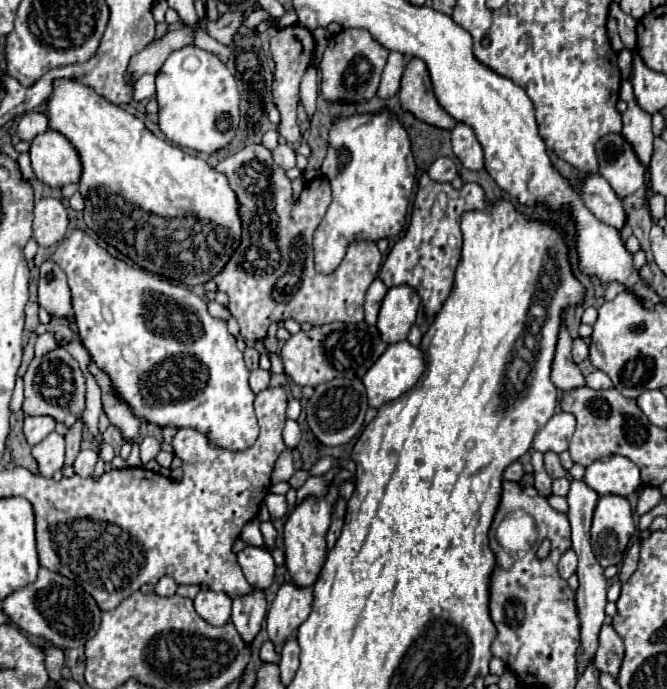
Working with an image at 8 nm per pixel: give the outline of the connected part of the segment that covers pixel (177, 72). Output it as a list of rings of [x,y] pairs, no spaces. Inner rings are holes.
[[[197,46],[175,50],[155,76],[159,128],[177,146],[197,152],[215,152],[225,148],[239,126],[239,90],[233,74],[211,52]]]

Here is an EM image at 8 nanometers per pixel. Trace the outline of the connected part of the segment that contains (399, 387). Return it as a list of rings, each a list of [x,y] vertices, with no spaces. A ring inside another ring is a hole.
[[[407,340],[389,344],[385,354],[381,354],[381,358],[363,376],[369,406],[379,408],[385,402],[391,402],[395,398],[399,398],[403,392],[407,392],[407,390],[411,390],[415,386],[415,382],[419,380],[423,370],[425,370],[425,358],[423,358],[423,352],[417,346],[411,346]]]

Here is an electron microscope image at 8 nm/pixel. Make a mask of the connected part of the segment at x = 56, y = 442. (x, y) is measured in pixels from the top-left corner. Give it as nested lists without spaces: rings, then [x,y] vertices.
[[[51,432],[43,442],[39,442],[37,446],[33,446],[31,454],[37,460],[39,474],[45,476],[45,478],[51,478],[57,470],[63,468],[65,438],[59,436],[57,432]]]

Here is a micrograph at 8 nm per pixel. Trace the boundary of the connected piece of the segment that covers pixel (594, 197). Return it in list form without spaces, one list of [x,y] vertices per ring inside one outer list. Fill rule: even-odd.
[[[591,174],[581,184],[583,202],[589,208],[589,212],[607,226],[613,226],[615,230],[623,230],[627,216],[623,210],[623,202],[617,198],[609,182],[601,178],[599,174]]]

